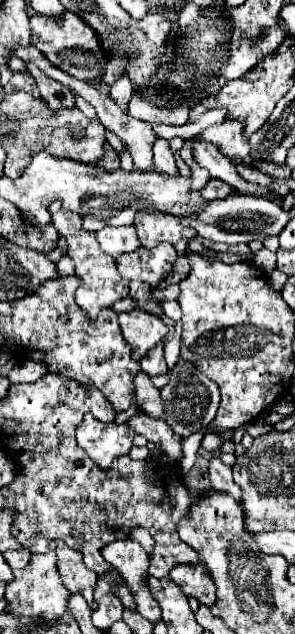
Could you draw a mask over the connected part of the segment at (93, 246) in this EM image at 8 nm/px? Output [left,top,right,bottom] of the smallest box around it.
[50,202,128,320]

